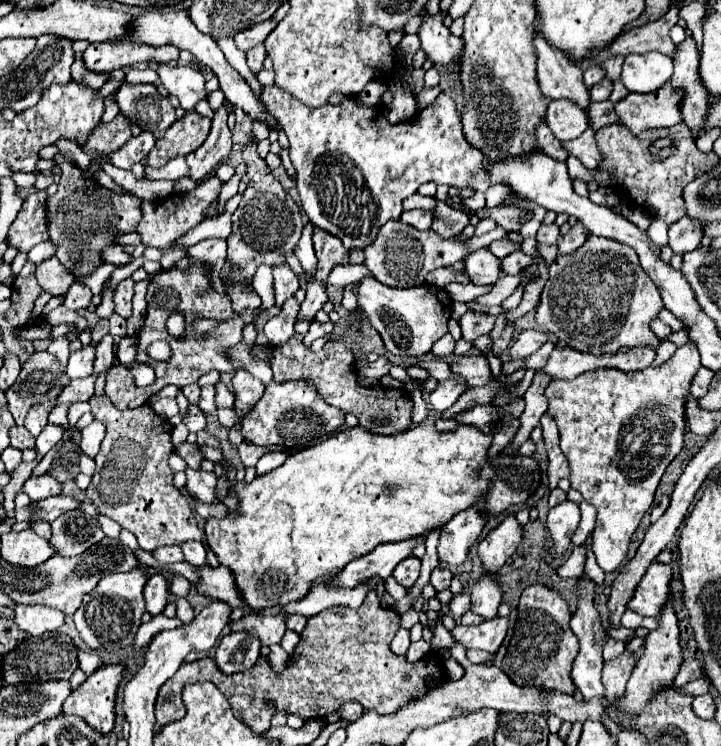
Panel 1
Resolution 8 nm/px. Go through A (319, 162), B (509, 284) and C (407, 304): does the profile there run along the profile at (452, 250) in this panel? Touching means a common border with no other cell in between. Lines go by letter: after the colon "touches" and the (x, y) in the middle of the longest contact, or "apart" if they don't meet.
A: touches (379, 230)
B: apart
C: touches (395, 287)

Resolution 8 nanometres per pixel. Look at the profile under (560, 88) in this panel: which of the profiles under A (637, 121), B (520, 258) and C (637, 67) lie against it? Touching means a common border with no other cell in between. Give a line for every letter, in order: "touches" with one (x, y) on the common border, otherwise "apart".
A: apart
B: apart
C: apart

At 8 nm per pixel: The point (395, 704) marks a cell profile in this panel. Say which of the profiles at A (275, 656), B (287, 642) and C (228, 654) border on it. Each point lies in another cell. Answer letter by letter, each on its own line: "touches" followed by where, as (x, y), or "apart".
A: touches (272, 667)
B: touches (296, 645)
C: touches (236, 671)

